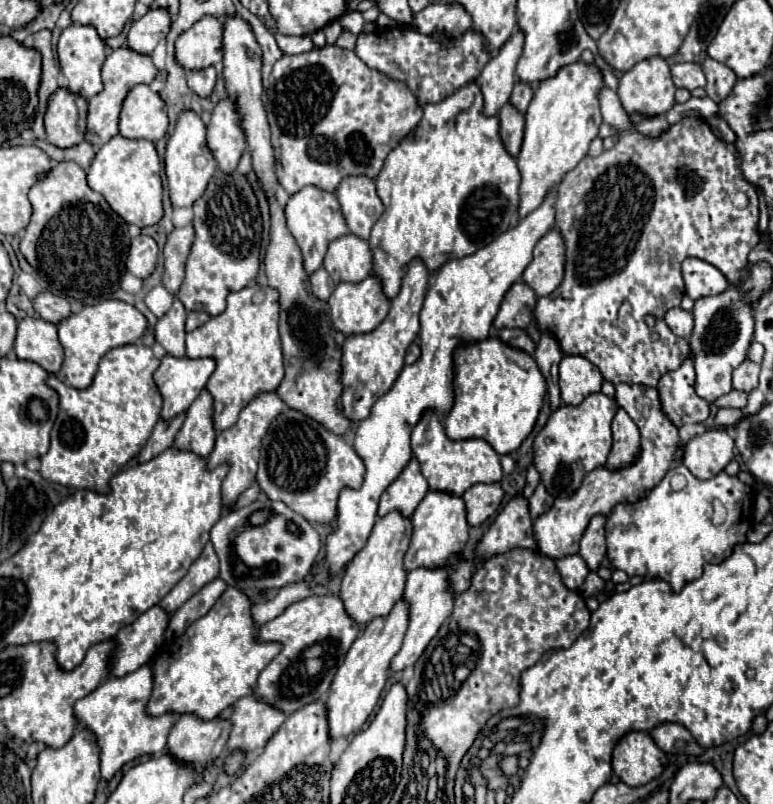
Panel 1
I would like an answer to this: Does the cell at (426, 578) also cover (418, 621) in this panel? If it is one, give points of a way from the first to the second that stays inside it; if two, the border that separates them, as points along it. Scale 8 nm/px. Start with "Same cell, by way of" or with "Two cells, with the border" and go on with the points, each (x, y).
Same cell, by way of (421, 619)

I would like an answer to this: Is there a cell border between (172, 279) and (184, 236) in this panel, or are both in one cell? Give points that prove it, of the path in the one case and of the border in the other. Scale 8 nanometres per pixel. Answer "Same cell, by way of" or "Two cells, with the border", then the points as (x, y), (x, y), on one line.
Same cell, by way of (174, 257)

